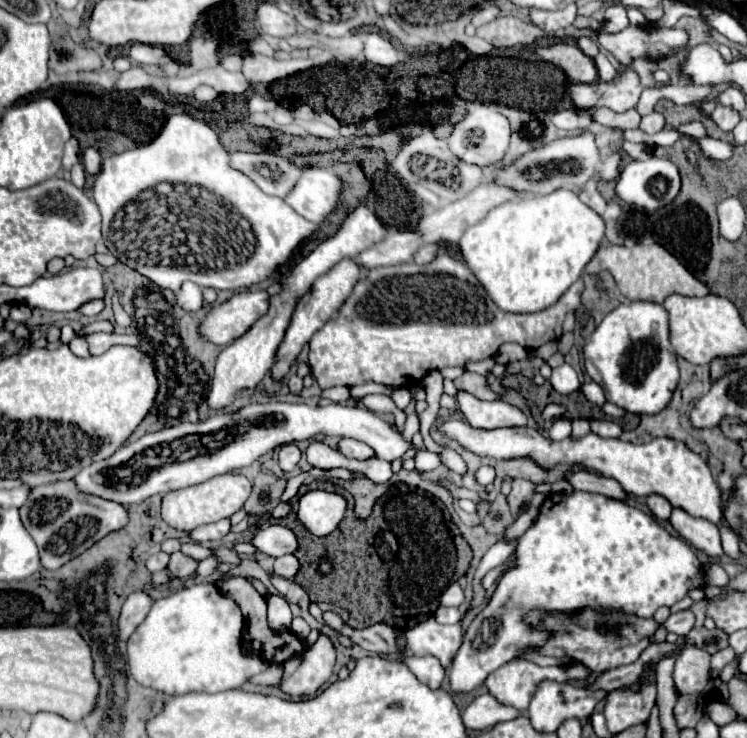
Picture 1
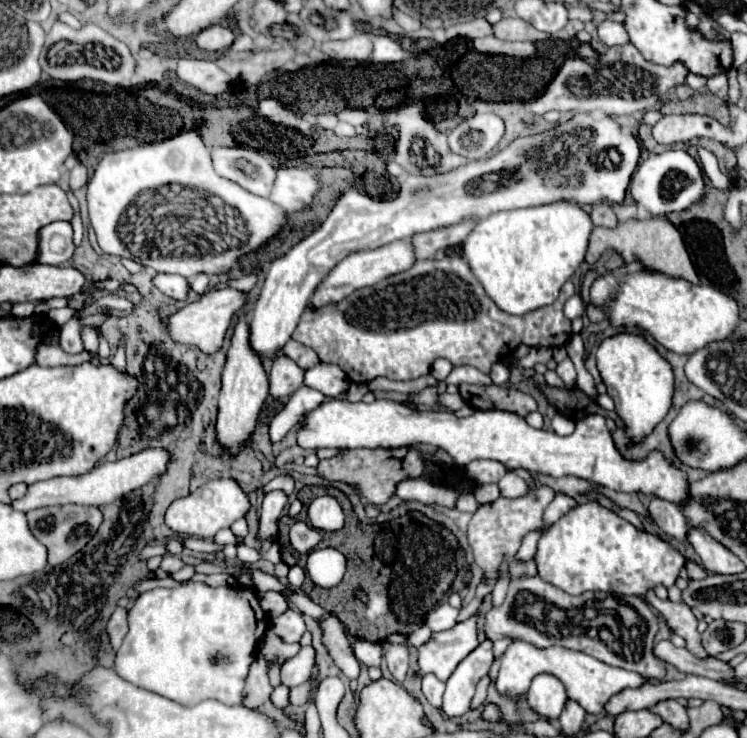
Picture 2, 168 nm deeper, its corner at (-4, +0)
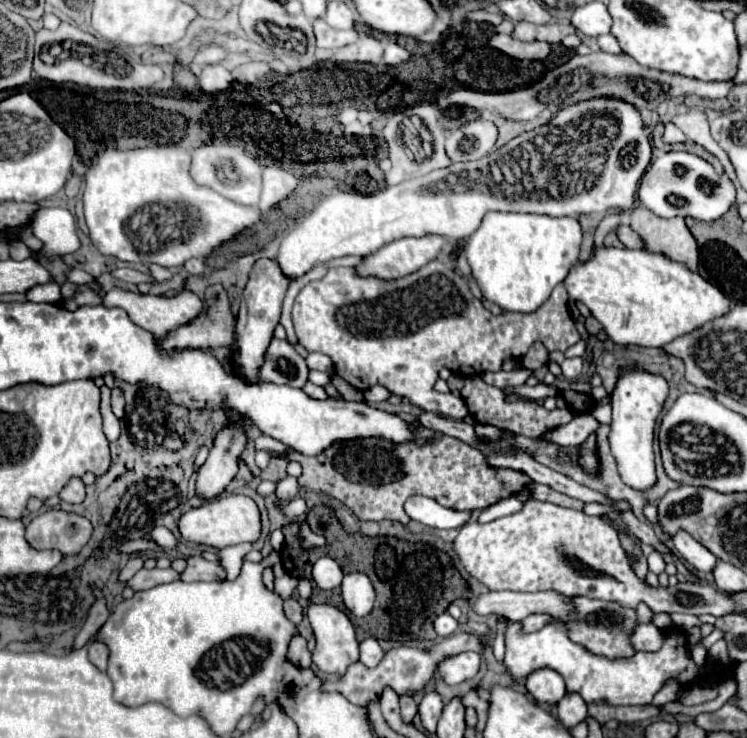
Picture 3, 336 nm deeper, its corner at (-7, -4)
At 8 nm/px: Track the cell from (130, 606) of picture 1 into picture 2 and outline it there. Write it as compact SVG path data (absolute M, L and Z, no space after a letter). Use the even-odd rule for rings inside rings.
M116 608L114 614L110 616L108 624L106 624L106 634L108 634L108 640L110 640L110 646L112 650L118 650L120 644L122 644L122 638L126 636L128 632L128 622L126 622L126 610L124 608Z

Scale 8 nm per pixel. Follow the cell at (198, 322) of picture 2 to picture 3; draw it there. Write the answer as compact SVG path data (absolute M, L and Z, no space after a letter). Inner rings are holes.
M113 288L105 296L101 296L101 304L107 308L123 308L137 326L155 334L157 338L165 338L171 330L177 330L179 326L185 326L203 314L201 298L189 290L181 292L177 298L161 298L161 296L143 296L143 294L125 292L121 288Z

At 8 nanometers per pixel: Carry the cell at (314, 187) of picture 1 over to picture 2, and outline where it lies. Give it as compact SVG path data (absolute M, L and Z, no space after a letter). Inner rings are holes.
M280 168L276 172L274 188L268 198L286 212L296 212L312 204L312 198L318 192L318 188L320 184L312 170Z

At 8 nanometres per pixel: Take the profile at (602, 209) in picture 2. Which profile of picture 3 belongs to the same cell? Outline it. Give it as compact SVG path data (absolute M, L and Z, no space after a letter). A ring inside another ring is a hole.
M619 224L619 226L617 226L617 238L619 238L627 248L639 248L639 246L641 246L641 238L639 238L627 224Z

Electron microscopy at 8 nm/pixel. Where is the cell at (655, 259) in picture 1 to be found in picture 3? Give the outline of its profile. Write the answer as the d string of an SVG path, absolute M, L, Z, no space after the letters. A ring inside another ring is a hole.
M639 206L631 212L631 228L641 236L643 250L663 254L669 260L683 264L691 272L697 272L697 242L687 230L683 218L665 220Z

